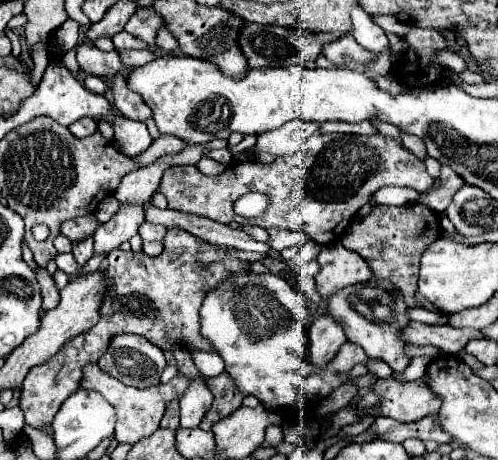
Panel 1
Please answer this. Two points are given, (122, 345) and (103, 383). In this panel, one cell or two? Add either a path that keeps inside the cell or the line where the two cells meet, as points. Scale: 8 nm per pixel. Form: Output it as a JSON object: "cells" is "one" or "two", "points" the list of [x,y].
{"cells":"two","points":[[98,364],[103,372],[120,380],[127,386],[143,389],[159,385],[160,383]]}

